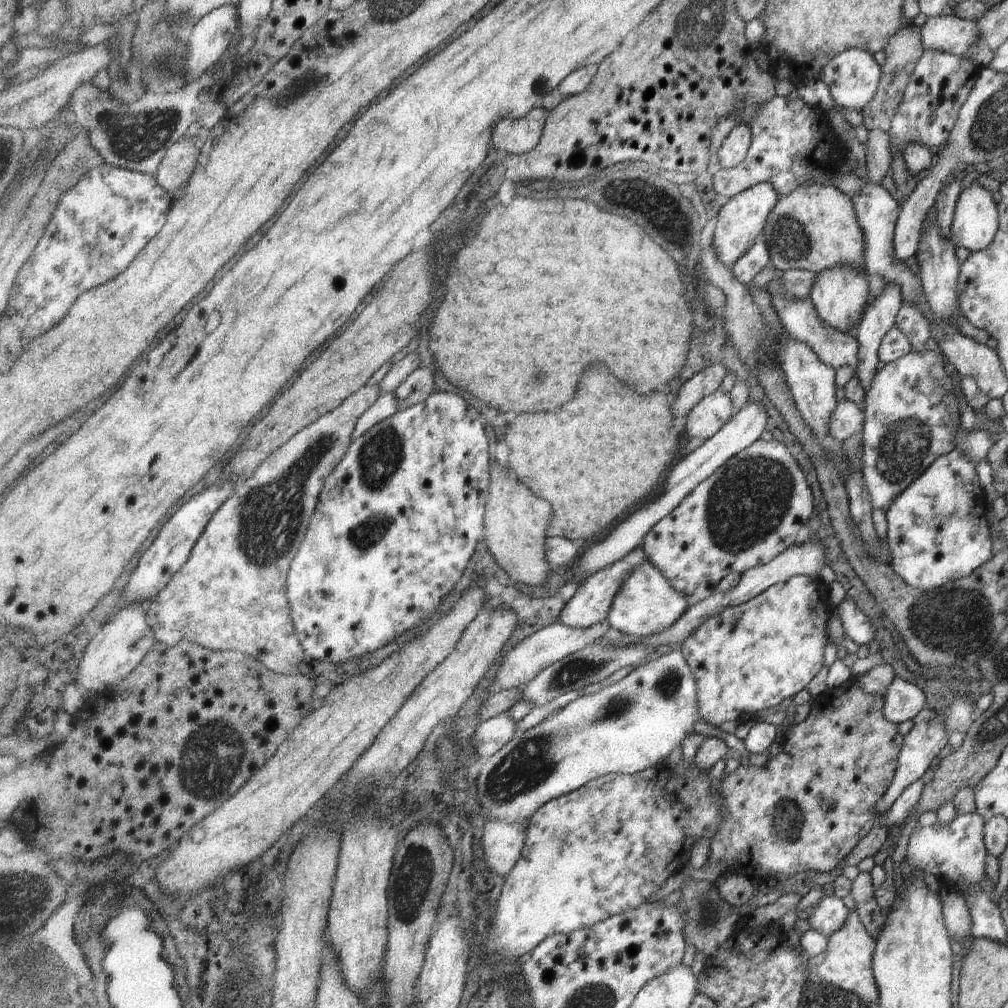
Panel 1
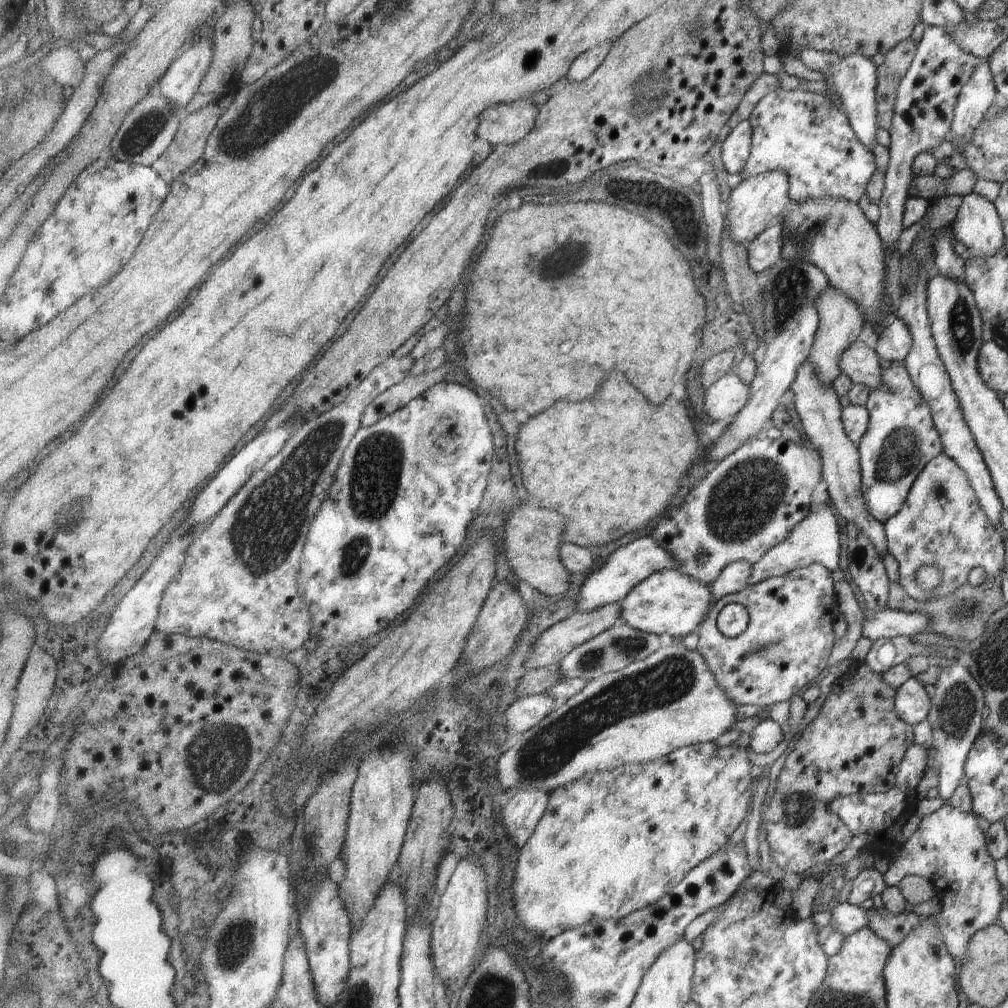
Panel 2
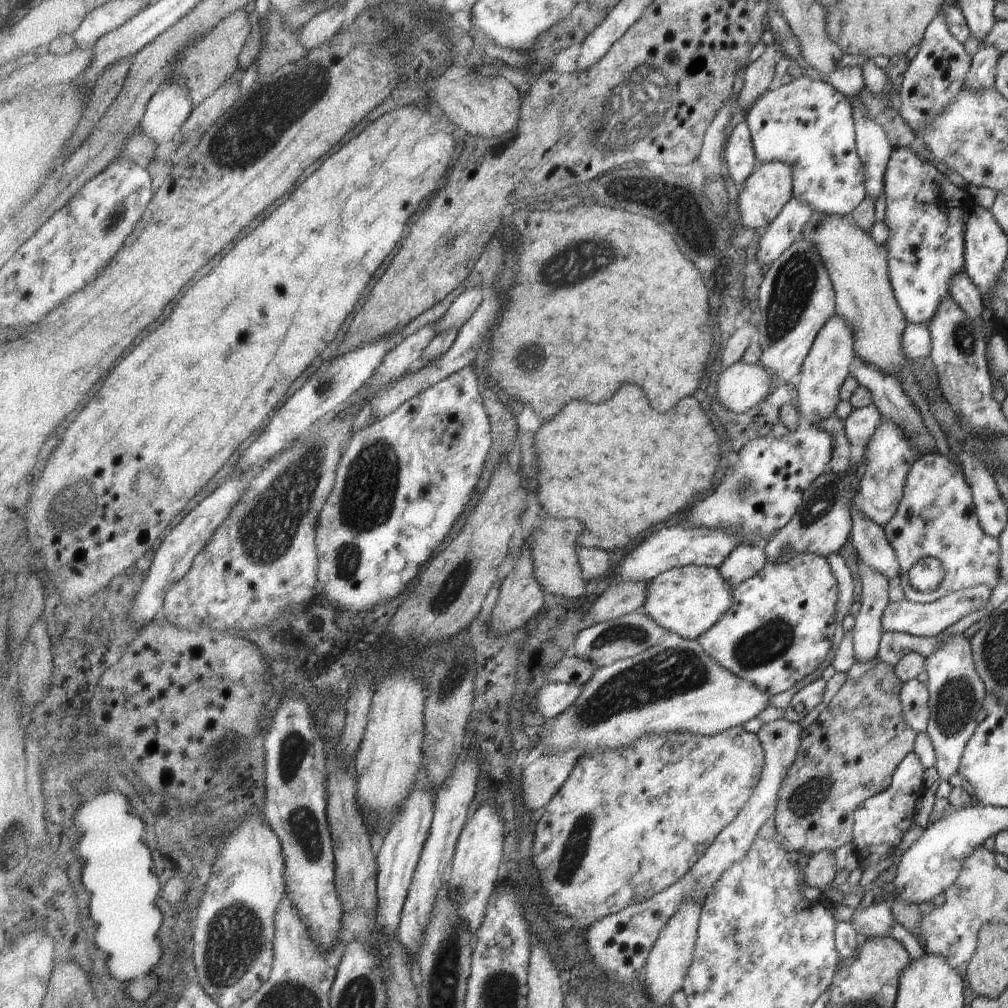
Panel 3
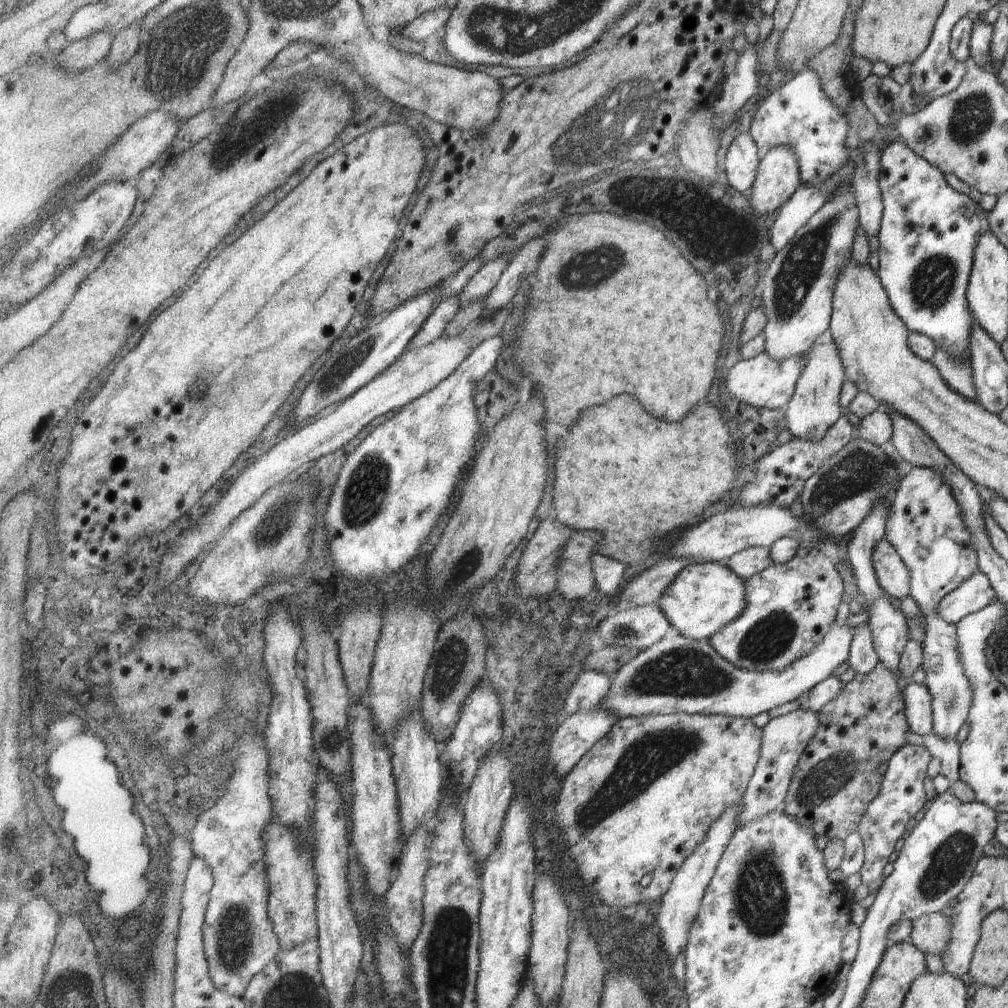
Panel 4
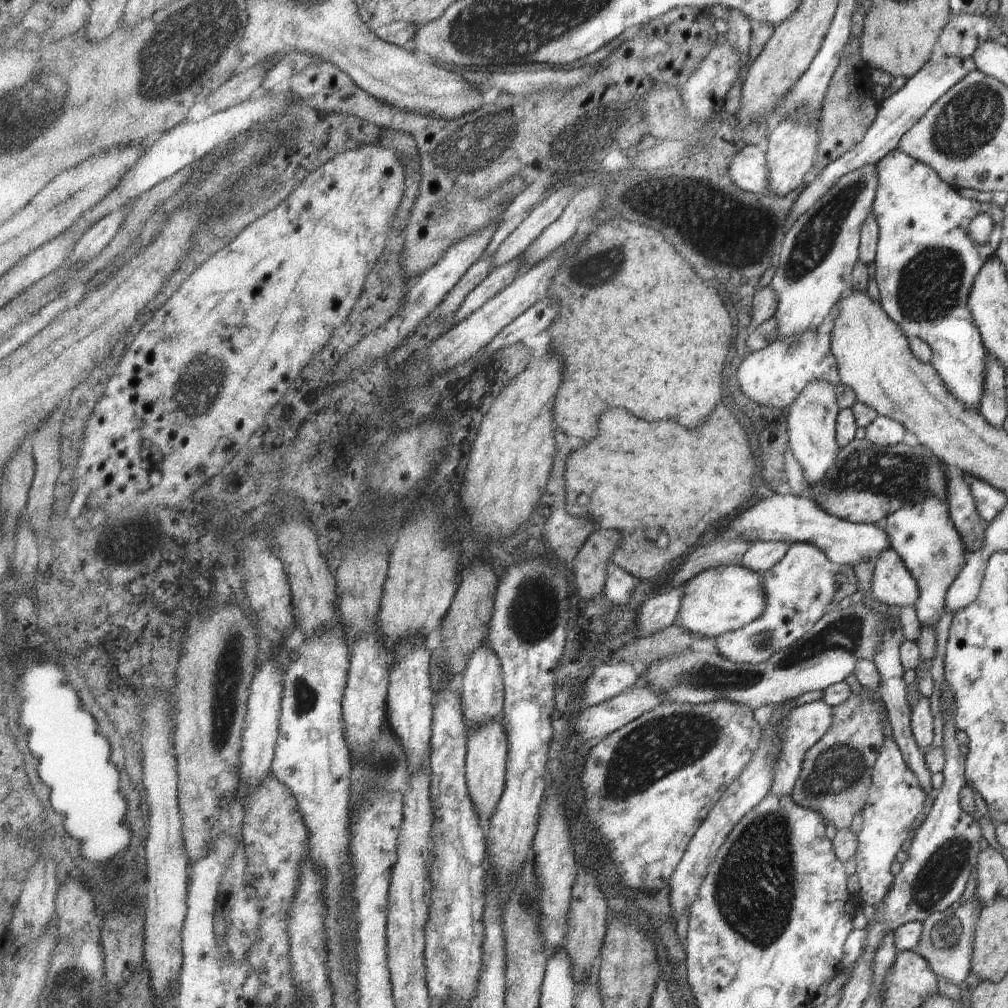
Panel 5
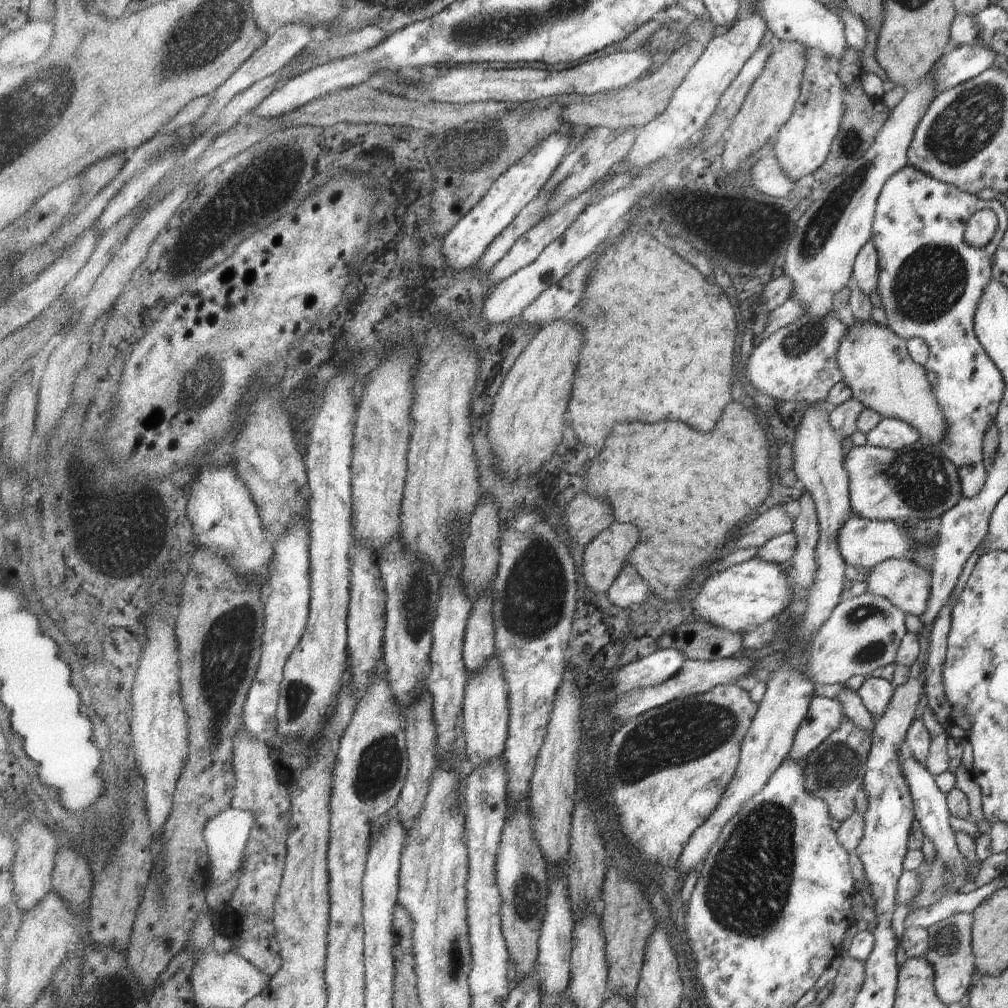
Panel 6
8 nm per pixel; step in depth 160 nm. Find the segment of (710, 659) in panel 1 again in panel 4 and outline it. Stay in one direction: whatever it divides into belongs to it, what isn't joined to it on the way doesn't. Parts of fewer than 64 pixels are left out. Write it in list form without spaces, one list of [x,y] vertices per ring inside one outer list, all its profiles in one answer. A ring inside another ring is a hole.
[[[798,547],[793,555],[793,558],[790,558],[784,563],[777,564],[773,563],[768,569],[763,570],[759,574],[752,576],[751,578],[746,579],[746,601],[747,606],[745,607],[744,613],[738,616],[738,619],[731,621],[729,624],[726,624],[723,628],[720,628],[719,632],[716,632],[708,641],[713,645],[713,648],[717,649],[717,652],[721,653],[721,656],[724,656],[731,664],[736,665],[740,669],[747,669],[750,671],[783,671],[785,667],[796,661],[802,656],[808,655],[809,652],[813,651],[821,642],[821,639],[828,634],[830,630],[831,622],[835,618],[835,610],[841,602],[841,594],[843,594],[843,589],[841,585],[841,580],[839,580],[839,574],[835,572],[833,564],[821,554],[821,550],[817,549],[804,549]]]

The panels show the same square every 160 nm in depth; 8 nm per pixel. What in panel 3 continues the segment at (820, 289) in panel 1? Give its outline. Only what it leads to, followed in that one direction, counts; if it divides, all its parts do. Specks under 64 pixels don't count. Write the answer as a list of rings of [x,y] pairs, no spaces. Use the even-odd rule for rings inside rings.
[[[834,312],[825,322],[824,326],[817,331],[815,342],[812,343],[811,350],[807,358],[804,359],[803,368],[799,375],[799,383],[795,387],[799,416],[803,416],[810,424],[825,418],[829,413],[833,413],[836,404],[840,400],[840,386],[848,375],[847,366],[854,357],[852,349],[853,335],[850,328],[836,312]]]

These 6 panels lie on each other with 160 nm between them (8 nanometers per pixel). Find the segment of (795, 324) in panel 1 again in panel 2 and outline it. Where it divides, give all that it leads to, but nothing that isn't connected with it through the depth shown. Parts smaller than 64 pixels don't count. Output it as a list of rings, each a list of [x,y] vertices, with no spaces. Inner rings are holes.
[[[855,339],[843,350],[839,360],[840,372],[852,383],[865,385],[869,390],[880,383],[878,357],[871,342]]]

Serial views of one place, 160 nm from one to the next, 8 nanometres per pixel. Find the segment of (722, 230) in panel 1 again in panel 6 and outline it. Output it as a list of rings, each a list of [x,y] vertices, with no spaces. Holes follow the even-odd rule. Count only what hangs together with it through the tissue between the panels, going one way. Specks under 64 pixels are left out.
[[[817,49],[806,54],[800,96],[796,100],[788,122],[777,131],[777,140],[770,151],[776,156],[777,164],[793,183],[801,176],[818,174],[824,160],[828,158],[829,147],[840,128],[844,111],[842,84],[835,73],[834,64]]]

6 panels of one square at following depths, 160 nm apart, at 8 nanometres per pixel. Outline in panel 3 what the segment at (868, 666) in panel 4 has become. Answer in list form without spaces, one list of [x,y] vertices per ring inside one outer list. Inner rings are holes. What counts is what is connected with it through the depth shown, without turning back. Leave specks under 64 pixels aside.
[[[857,561],[862,591],[851,629],[853,658],[866,663],[876,658],[882,633],[880,618],[887,606],[887,579],[875,569]]]

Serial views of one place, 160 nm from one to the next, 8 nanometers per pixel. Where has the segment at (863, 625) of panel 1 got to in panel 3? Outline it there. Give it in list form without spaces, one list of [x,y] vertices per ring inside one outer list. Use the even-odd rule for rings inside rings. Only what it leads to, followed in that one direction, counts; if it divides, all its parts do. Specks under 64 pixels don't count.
[[[977,585],[968,589],[959,589],[930,603],[914,603],[907,599],[887,603],[883,609],[880,625],[883,633],[905,633],[912,637],[931,638],[941,634],[948,626],[961,617],[981,608],[989,598],[991,589]]]

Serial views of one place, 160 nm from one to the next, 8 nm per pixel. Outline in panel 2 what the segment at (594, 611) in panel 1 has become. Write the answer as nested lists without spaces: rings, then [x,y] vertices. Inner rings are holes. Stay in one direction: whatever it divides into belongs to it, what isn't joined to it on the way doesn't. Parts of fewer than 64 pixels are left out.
[[[651,535],[639,537],[630,543],[618,548],[603,563],[600,569],[587,574],[585,581],[577,595],[577,612],[590,613],[608,604],[620,603],[643,580],[653,573],[665,569],[677,569],[678,564],[674,556],[665,550]]]

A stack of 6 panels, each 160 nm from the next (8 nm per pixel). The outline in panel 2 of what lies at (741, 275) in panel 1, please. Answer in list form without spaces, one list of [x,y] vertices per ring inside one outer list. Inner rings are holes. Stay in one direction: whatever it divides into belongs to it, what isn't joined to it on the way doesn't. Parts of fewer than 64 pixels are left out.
[[[778,220],[776,225],[769,227],[763,234],[752,240],[748,246],[748,263],[752,271],[763,272],[767,268],[771,269],[767,280],[763,284],[765,286],[765,306],[767,306],[767,310],[763,310],[763,316],[765,316],[763,318],[763,322],[765,322],[765,340],[761,344],[764,344],[766,349],[764,359],[761,366],[759,366],[759,372],[757,372],[755,380],[751,384],[751,394],[748,403],[734,420],[729,421],[727,430],[715,440],[708,452],[709,458],[716,464],[731,453],[734,453],[744,444],[747,444],[751,439],[763,435],[763,431],[771,425],[772,416],[777,410],[777,400],[779,400],[779,397],[785,390],[792,386],[797,367],[805,362],[805,360],[808,360],[811,355],[812,342],[815,338],[816,328],[819,326],[819,314],[816,312],[815,302],[829,286],[828,277],[820,269],[810,265],[807,261],[801,261],[799,258],[793,259],[791,262],[781,259],[781,241],[782,232],[780,220]]]

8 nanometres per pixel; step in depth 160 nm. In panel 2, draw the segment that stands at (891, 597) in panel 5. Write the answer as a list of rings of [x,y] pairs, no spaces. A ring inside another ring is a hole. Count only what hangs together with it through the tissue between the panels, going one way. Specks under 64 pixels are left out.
[[[809,359],[797,367],[790,389],[793,392],[794,408],[800,426],[808,438],[807,443],[811,444],[820,456],[820,475],[827,484],[828,500],[847,523],[853,523],[853,526],[868,536],[871,544],[874,544],[877,552],[883,556],[887,551],[884,530],[882,524],[870,514],[860,493],[859,455],[856,446],[845,436],[838,396],[831,386],[820,383]]]

